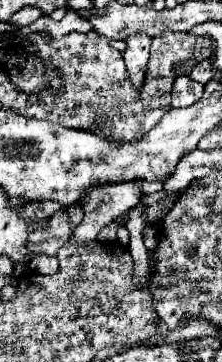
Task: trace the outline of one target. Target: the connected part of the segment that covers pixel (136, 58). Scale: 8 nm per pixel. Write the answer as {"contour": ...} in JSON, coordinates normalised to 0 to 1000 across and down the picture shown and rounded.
{"contour":[[[590,97],[563,108],[572,113],[572,141],[554,152],[590,229],[608,246],[644,240],[653,224],[653,196],[662,196],[662,169],[671,169],[671,135],[680,135],[680,102],[662,97]]]}

